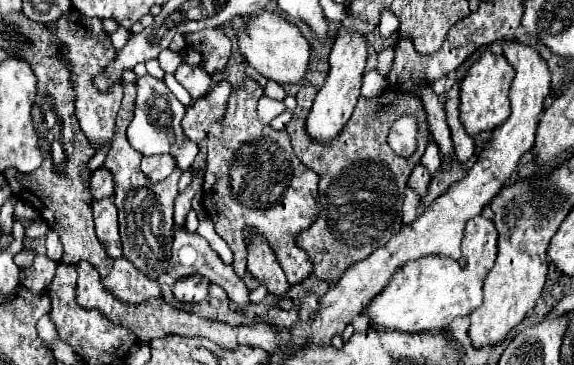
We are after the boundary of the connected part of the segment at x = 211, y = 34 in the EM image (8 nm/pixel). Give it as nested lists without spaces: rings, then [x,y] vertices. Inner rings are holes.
[[[208,28],[208,30],[188,34],[186,44],[204,56],[202,68],[208,74],[216,74],[220,68],[226,66],[226,62],[230,58],[232,42],[220,28]]]

